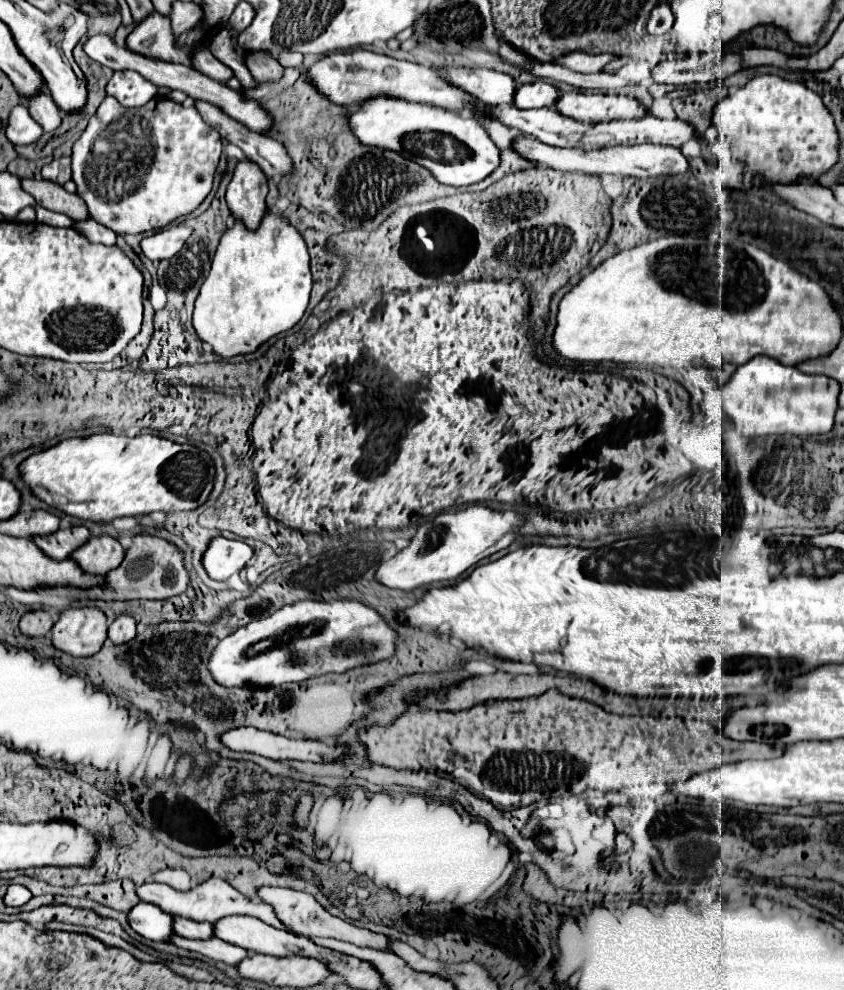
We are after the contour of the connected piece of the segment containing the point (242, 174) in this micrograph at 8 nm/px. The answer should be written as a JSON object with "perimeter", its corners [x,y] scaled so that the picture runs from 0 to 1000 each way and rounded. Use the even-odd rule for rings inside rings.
{"perimeter":[[[284,162],[268,192],[268,204],[280,222],[287,222],[294,230],[306,230],[315,214],[318,180],[310,170],[299,162]]]}

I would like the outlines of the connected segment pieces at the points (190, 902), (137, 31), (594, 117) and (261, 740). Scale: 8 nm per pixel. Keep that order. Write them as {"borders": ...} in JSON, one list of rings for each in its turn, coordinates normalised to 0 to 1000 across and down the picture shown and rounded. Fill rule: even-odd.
{"borders":[[[[249,887],[244,891],[239,891],[237,895],[227,897],[225,901],[209,901],[206,897],[197,895],[197,893],[187,893],[187,891],[173,891],[168,895],[161,895],[161,903],[168,911],[180,911],[185,915],[190,915],[194,921],[204,923],[204,925],[218,925],[232,931],[258,931],[265,925],[273,923],[291,923],[291,925],[301,925],[308,927],[310,931],[327,935],[327,937],[336,937],[332,933],[332,929],[327,927],[322,915],[318,915],[310,909],[294,909],[291,905],[287,905],[284,901],[280,901],[270,891],[261,889],[261,887]]],[[[178,12],[152,36],[152,48],[171,57],[190,59],[197,63],[211,63],[225,67],[225,57],[206,48],[206,36],[199,28],[199,20],[190,12]]],[[[675,93],[664,97],[659,109],[664,115],[697,125],[723,121],[751,121],[768,117],[768,111],[756,99],[732,95]]],[[[287,733],[287,735],[275,735],[270,739],[265,739],[261,743],[263,752],[270,754],[273,758],[280,760],[299,760],[299,762],[308,762],[322,768],[358,768],[358,770],[379,770],[379,768],[398,768],[405,766],[410,762],[410,756],[405,754],[396,754],[393,749],[377,749],[377,747],[344,747],[339,743],[325,741],[325,739],[315,739],[315,737],[306,737],[299,733]]]]}

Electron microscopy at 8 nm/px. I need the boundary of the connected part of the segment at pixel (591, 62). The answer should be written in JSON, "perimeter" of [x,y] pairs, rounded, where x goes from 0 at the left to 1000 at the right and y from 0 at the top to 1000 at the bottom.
{"perimeter":[[[673,53],[656,61],[656,65],[682,71],[682,73],[709,73],[718,65],[732,61],[735,57],[730,55],[694,55],[694,53]]]}

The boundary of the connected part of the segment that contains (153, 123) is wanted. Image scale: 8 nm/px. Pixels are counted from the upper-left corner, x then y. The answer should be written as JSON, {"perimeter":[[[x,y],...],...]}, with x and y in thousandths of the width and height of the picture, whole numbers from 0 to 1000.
{"perimeter":[[[128,97],[85,149],[85,182],[90,186],[90,196],[102,204],[107,220],[133,230],[137,236],[166,236],[192,230],[235,210],[251,190],[251,178],[263,156],[261,135],[239,121],[232,109],[218,109],[209,103],[206,109],[201,107],[204,103],[190,97],[166,109],[147,109],[135,97]]]}

